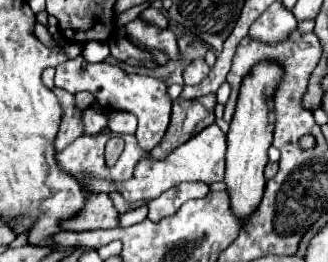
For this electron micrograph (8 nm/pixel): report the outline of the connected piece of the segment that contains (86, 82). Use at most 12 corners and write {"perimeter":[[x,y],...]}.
{"perimeter":[[57,65],[55,87],[89,91],[103,109],[139,119],[137,141],[151,151],[169,127],[163,81],[117,65]]}

